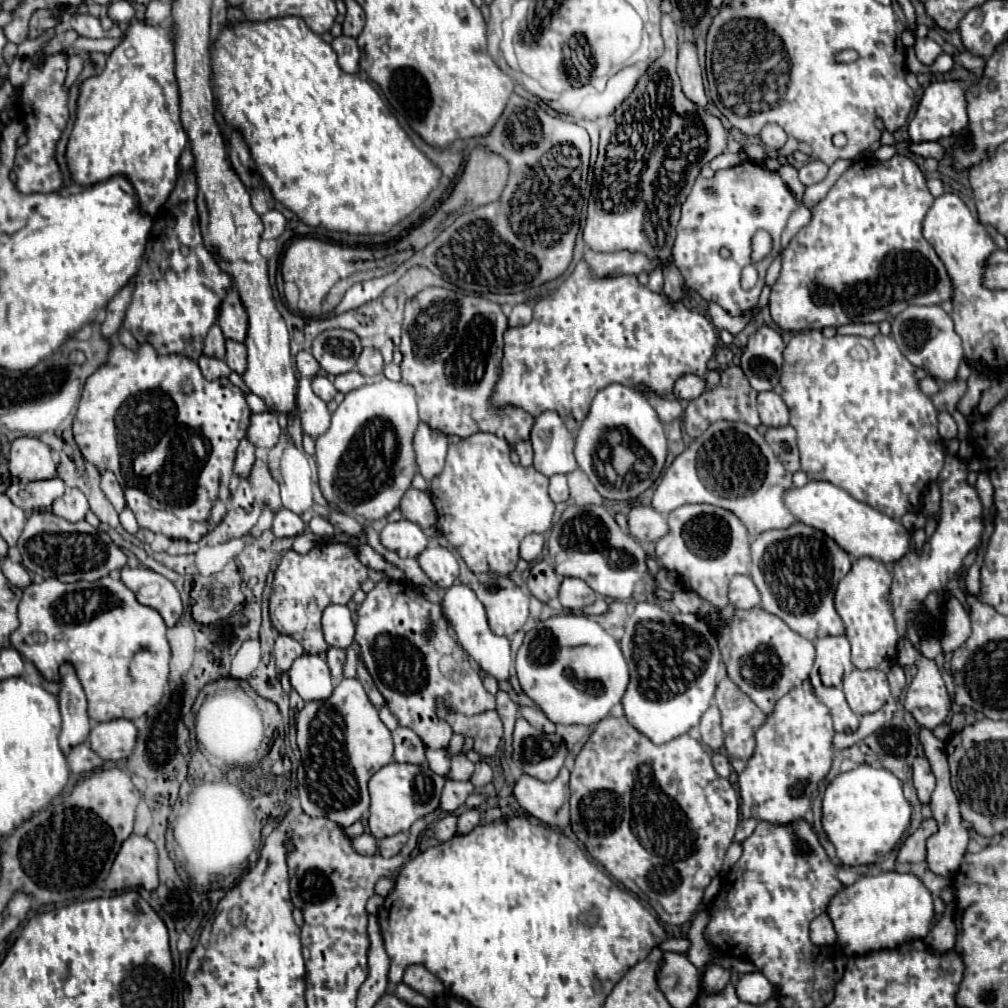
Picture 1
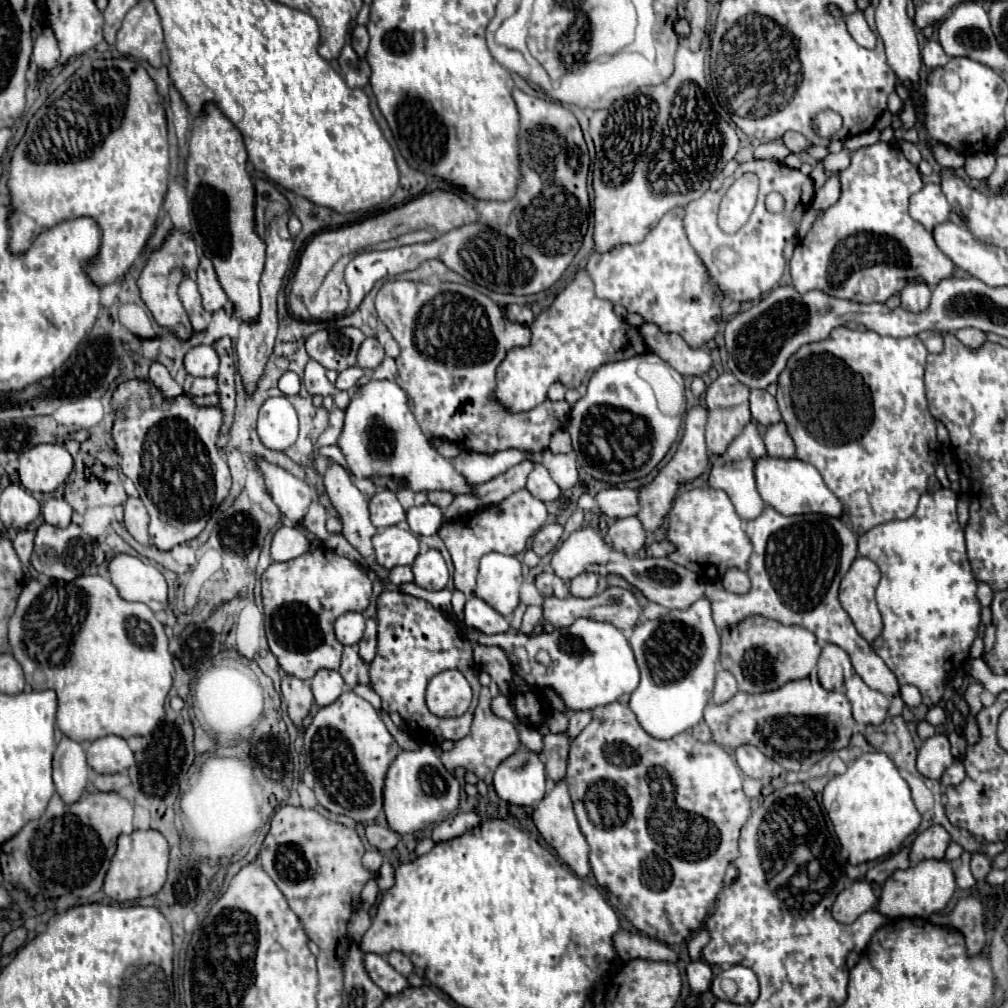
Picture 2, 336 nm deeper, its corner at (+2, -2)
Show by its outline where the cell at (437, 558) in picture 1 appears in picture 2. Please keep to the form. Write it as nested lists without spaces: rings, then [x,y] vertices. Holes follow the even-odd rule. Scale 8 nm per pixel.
[[[428,549],[420,553],[412,565],[412,573],[414,573],[414,583],[428,591],[444,589],[450,577],[446,561],[436,549]]]

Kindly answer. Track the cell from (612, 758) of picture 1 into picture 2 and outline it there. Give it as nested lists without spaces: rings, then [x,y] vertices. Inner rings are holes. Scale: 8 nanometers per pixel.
[[[618,701],[598,707],[594,711],[592,723],[588,727],[584,727],[578,737],[572,739],[566,785],[568,785],[568,793],[572,797],[572,803],[574,803],[574,813],[576,813],[578,825],[590,845],[592,873],[594,873],[598,885],[608,893],[610,905],[614,909],[618,909],[638,931],[642,931],[648,937],[658,939],[666,945],[674,945],[674,943],[686,941],[692,933],[696,933],[702,927],[704,919],[712,911],[714,901],[724,885],[722,879],[724,879],[724,873],[726,873],[730,861],[734,861],[738,857],[740,827],[746,823],[746,819],[750,815],[750,801],[746,799],[746,795],[742,791],[742,781],[744,781],[744,775],[738,769],[736,759],[728,751],[724,751],[724,747],[720,747],[716,743],[702,743],[702,741],[694,739],[690,733],[680,733],[680,735],[674,735],[672,739],[654,739],[640,727],[640,723],[638,723],[636,715],[630,711],[630,707],[626,707]]]

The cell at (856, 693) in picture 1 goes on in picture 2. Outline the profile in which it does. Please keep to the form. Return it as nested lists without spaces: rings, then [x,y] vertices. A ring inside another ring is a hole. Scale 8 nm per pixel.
[[[854,673],[846,679],[846,697],[852,703],[852,715],[858,723],[880,725],[886,719],[890,699],[884,693],[870,689],[860,675]]]

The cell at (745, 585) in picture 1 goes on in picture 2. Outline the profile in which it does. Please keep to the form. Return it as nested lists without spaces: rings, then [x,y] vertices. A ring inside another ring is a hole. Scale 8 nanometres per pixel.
[[[736,567],[728,569],[720,581],[722,581],[724,587],[726,587],[728,591],[732,591],[732,593],[744,593],[744,591],[748,591],[748,587],[750,587],[748,575],[746,575],[744,571],[736,569]]]

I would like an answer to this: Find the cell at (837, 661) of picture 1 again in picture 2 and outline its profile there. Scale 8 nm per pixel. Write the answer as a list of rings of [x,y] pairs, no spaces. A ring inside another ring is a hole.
[[[824,645],[818,659],[818,679],[820,685],[828,691],[844,689],[844,667],[842,667],[842,649],[838,645]]]

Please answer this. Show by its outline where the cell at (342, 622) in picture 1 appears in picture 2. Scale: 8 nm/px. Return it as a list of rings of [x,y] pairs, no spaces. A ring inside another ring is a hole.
[[[348,611],[348,613],[340,615],[336,619],[336,639],[342,645],[358,645],[358,641],[362,639],[362,633],[364,633],[364,623],[366,623],[366,619],[362,617],[362,613]]]

